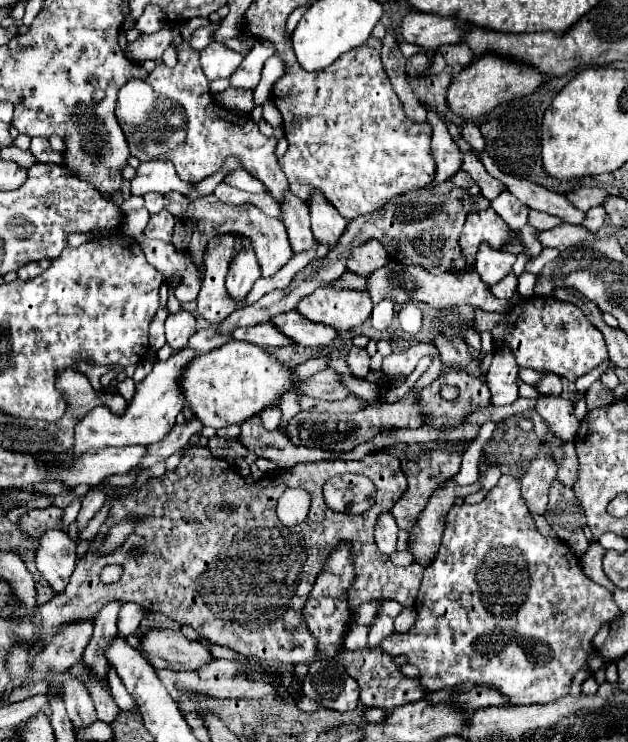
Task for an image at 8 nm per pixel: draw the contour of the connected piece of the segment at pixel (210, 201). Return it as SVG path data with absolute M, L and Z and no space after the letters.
M214 194L203 197L203 199L197 199L189 205L189 211L187 215L193 219L194 232L188 247L188 251L195 263L199 265L201 273L199 277L203 278L205 273L204 254L207 249L209 233L213 231L233 231L237 235L247 235L251 237L253 241L253 247L255 247L255 253L257 253L257 259L259 259L259 265L261 265L261 273L263 277L269 277L273 273L277 273L291 257L293 257L293 251L291 251L291 245L289 245L289 239L287 239L287 233L285 233L285 227L279 219L273 219L269 215L265 215L257 205L253 203L243 203L243 205L227 205L219 201Z

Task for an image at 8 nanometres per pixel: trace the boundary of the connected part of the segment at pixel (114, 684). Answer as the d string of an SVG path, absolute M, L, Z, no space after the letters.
M109 665L109 671L107 671L107 683L109 683L109 691L111 691L111 695L113 695L115 703L117 703L121 709L133 709L135 701L129 697L129 693L127 693L127 689L125 689L123 681L121 681L121 679L119 679L115 673L117 673L117 671L113 671L113 667Z

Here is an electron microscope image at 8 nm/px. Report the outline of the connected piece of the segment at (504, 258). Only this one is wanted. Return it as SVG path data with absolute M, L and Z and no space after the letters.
M479 245L477 249L477 263L475 269L479 271L481 279L489 285L495 285L497 281L501 281L513 267L515 263L515 255L511 253L503 253L503 251L491 251L489 245Z

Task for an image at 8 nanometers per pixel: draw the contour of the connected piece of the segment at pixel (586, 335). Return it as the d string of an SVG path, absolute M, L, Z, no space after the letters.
M523 297L507 313L485 313L483 309L475 309L473 329L477 333L491 333L497 349L509 347L519 367L535 371L547 369L569 381L589 373L607 359L603 333L589 323L577 305L555 297Z

